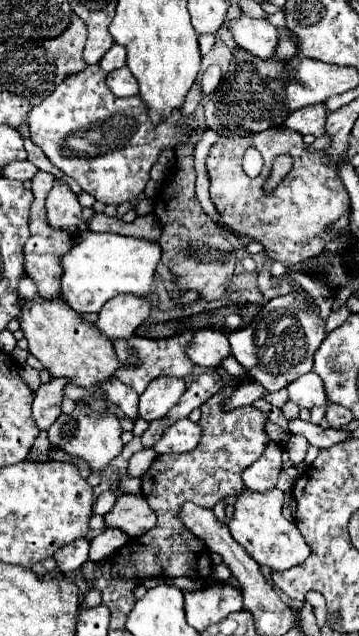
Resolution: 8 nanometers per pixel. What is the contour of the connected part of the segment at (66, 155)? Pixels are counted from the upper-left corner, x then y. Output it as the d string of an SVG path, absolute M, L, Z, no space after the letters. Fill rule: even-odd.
M88 65L88 69L80 71L80 75L70 75L64 79L64 83L58 85L50 97L30 111L28 127L32 141L46 153L54 167L72 177L86 193L96 197L96 201L102 201L104 205L122 205L134 201L144 191L150 179L150 167L158 161L160 151L178 143L180 133L176 123L180 119L182 113L176 111L170 119L166 119L166 123L150 127L150 119L146 119L146 111L142 111L142 101L138 95L130 99L114 97L106 87L106 73L102 73L98 65Z

